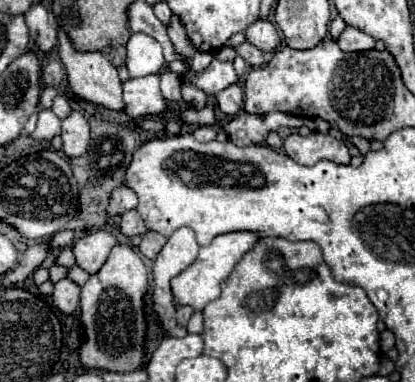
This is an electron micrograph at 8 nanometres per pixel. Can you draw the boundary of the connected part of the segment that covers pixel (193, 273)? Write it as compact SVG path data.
M228 232L222 236L216 236L208 246L200 248L200 256L188 266L182 274L172 278L172 292L180 304L190 304L194 310L204 310L204 306L220 296L220 286L228 280L230 272L242 260L242 256L254 248L254 244L260 240L258 232Z

